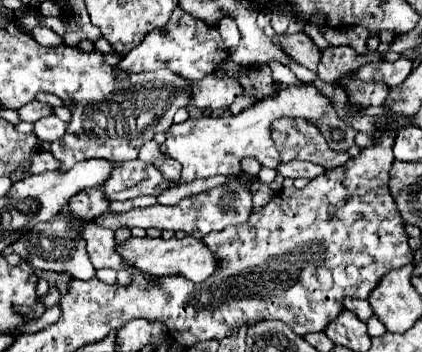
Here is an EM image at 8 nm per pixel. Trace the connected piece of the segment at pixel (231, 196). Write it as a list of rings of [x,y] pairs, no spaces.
[[[231,183],[227,187],[215,187],[211,191],[203,191],[199,195],[181,199],[175,207],[167,205],[153,205],[153,207],[133,207],[125,213],[105,213],[97,219],[91,219],[99,227],[117,231],[119,227],[143,227],[143,229],[169,229],[169,231],[185,231],[187,235],[195,239],[203,239],[211,231],[221,231],[229,225],[241,225],[251,215],[251,193],[245,187],[239,187],[237,183]]]

